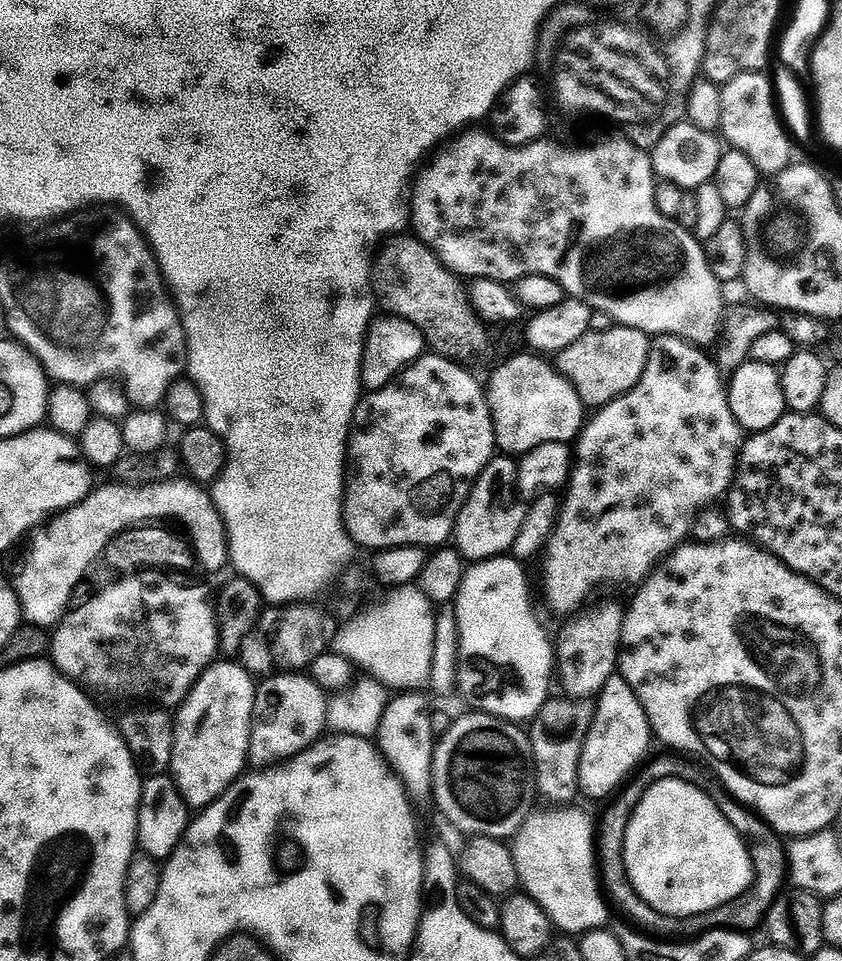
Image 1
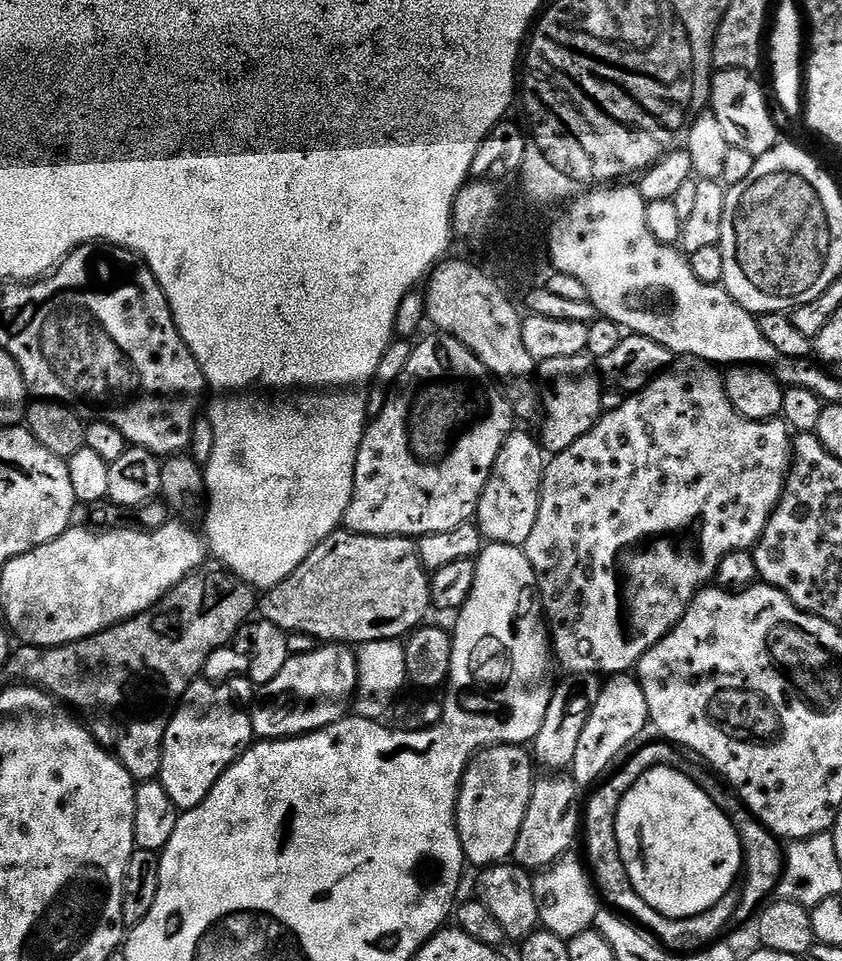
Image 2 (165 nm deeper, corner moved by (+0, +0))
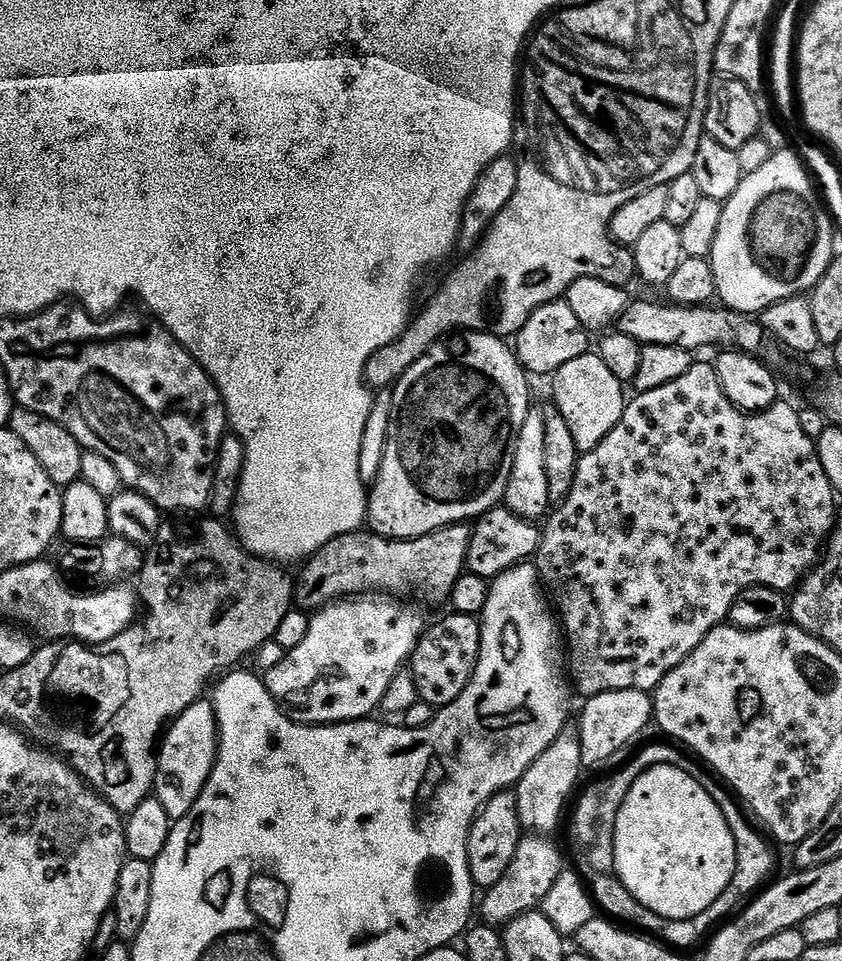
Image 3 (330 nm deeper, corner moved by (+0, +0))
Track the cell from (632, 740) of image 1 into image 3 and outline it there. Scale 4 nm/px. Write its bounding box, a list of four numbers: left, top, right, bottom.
[578,690,654,765]

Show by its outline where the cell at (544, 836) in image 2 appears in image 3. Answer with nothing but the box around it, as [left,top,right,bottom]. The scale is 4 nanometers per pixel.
[478,834,566,926]

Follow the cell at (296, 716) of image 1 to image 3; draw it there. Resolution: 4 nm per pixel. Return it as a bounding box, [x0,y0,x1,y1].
[266,594,426,726]

